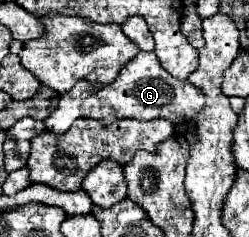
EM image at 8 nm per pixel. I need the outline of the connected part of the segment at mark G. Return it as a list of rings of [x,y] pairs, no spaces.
[[[140,52],[132,62],[122,68],[122,74],[112,84],[104,84],[102,88],[92,88],[88,80],[78,80],[76,86],[60,96],[60,104],[50,114],[44,124],[48,130],[64,134],[76,118],[96,118],[104,126],[120,120],[120,118],[136,118],[136,120],[154,120],[166,118],[174,126],[188,124],[192,118],[202,112],[204,94],[188,80],[178,80],[170,76],[158,62],[154,52]]]

